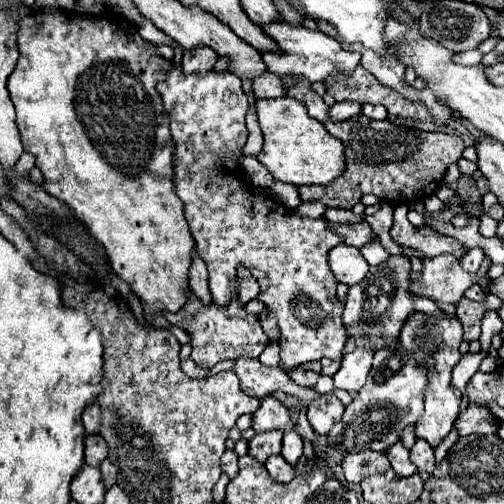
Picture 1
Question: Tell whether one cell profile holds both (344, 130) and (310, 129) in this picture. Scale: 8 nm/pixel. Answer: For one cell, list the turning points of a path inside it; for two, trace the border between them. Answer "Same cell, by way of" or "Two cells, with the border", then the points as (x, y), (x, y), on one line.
Two cells, with the border (288, 97), (303, 101), (308, 113), (322, 123), (330, 135), (342, 141), (346, 156), (346, 169), (344, 170)

